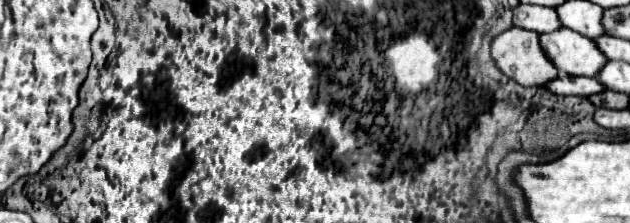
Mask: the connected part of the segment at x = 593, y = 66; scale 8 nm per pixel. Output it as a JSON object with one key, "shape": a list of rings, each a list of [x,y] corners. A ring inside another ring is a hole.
{"shape":[[[565,27],[539,35],[539,43],[559,73],[563,71],[567,75],[595,77],[597,71],[607,63],[605,55],[597,51],[589,37],[577,35],[577,31],[569,31]]]}

